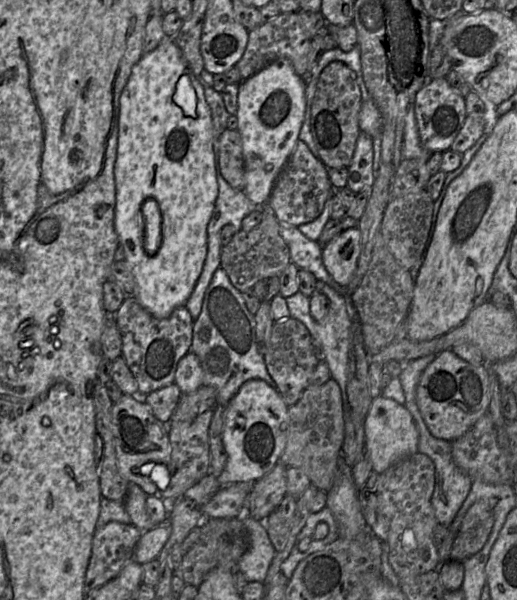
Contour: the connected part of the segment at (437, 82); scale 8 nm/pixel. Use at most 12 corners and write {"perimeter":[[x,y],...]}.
{"perimeter":[[445,77],[416,93],[421,143],[450,149],[468,116]]}

